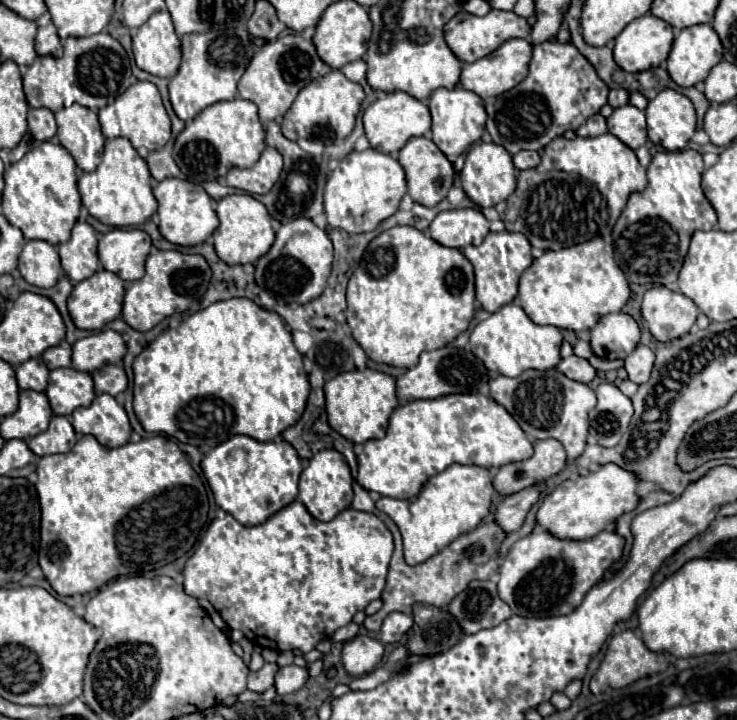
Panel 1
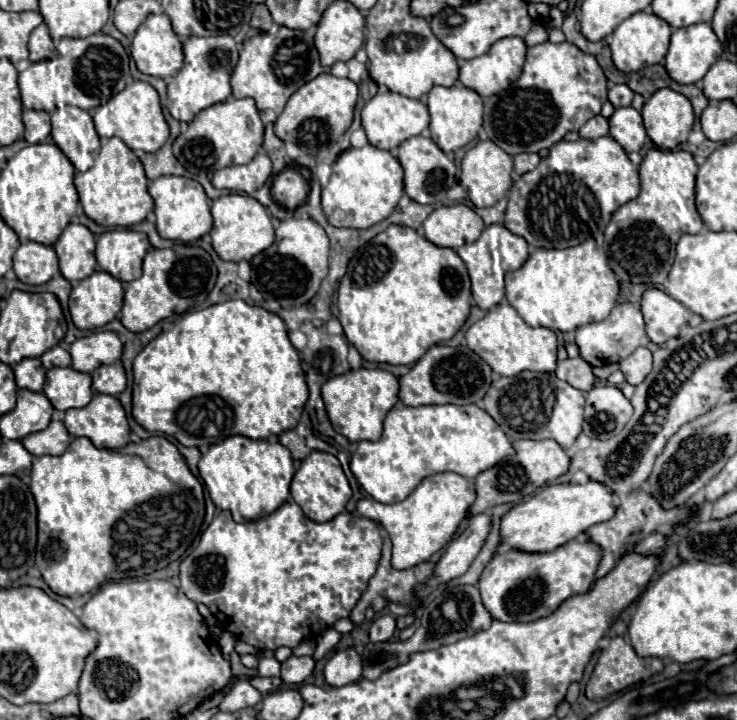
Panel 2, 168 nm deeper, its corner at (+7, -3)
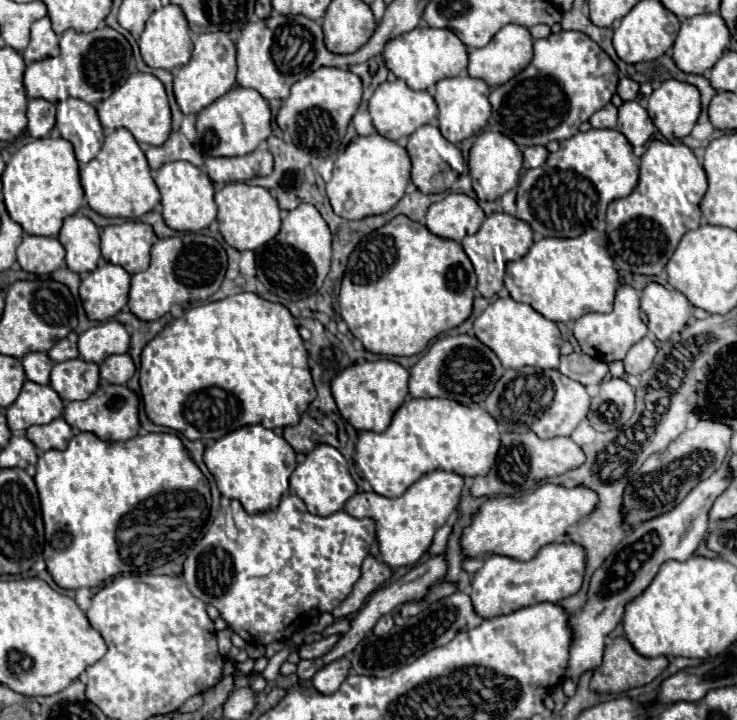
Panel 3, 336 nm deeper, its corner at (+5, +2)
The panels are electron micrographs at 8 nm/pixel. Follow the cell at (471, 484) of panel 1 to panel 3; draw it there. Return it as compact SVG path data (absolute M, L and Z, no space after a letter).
M432 471L422 475L402 497L390 499L378 493L356 493L348 499L346 511L352 517L370 517L376 521L376 537L380 545L380 557L390 567L416 565L430 549L434 533L448 521L450 513L458 509L464 489L464 477L450 471Z

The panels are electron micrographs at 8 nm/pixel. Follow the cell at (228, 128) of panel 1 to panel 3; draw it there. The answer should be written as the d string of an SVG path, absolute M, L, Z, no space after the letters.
M234 87L228 91L228 95L222 95L212 105L204 107L198 113L196 121L196 141L194 147L204 157L242 157L252 153L260 147L262 141L268 139L272 133L270 129L272 113L268 107L268 101L254 89Z

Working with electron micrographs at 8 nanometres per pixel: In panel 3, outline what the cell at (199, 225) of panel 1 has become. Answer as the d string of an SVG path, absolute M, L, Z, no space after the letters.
M172 161L162 165L156 171L156 187L162 195L162 217L166 225L174 231L188 231L196 233L200 229L206 229L216 219L216 203L214 203L214 187L206 173L202 173L198 167L194 167L188 161Z

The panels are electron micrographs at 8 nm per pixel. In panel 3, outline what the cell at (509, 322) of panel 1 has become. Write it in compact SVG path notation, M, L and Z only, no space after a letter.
M512 297L496 299L488 305L488 309L474 321L474 335L490 347L500 363L506 369L520 369L524 365L538 367L538 369L556 369L560 359L560 343L562 335L554 321L544 319L532 307L514 301Z

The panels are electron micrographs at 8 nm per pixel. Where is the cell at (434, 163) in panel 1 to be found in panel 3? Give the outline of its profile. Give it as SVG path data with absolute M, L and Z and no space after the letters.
M424 125L408 137L406 151L412 159L412 183L424 193L444 193L456 181L456 177L464 171L464 161L460 151L448 143L436 125Z

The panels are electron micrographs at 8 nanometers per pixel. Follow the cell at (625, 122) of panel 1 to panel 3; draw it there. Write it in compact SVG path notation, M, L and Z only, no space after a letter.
M634 99L622 103L618 109L618 131L630 141L630 145L640 147L650 141L654 133L654 123L648 117L646 109Z

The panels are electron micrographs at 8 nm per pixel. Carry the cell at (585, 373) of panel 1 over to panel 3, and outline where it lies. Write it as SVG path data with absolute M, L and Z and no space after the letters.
M570 353L570 355L560 357L558 371L588 387L588 385L598 385L606 377L608 365L600 363L598 359L588 357L584 353Z

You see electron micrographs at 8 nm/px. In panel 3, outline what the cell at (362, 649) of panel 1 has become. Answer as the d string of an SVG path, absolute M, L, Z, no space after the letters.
M346 657L336 659L336 661L324 665L324 667L314 675L312 683L314 683L314 687L316 687L320 693L330 695L330 693L334 693L334 691L340 687L340 683L350 675L350 667L352 667L350 659L346 659Z

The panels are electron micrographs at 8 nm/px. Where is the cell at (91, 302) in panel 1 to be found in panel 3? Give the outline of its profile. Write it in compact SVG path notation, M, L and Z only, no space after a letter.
M112 263L98 267L82 277L80 301L86 317L92 321L106 321L114 317L126 303L130 291L130 275Z

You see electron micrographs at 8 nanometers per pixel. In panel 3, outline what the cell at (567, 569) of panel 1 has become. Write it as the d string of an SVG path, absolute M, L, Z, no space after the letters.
M550 543L530 561L518 561L506 555L492 555L472 579L472 603L482 619L508 615L542 601L558 603L580 591L586 571L586 551L578 543Z

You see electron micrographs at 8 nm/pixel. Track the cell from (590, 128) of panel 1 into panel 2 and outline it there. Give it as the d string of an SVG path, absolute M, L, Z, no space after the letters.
M598 114L598 116L594 116L594 118L590 118L582 128L580 128L580 136L582 138L590 138L590 140L594 140L594 138L600 138L600 136L606 136L608 134L608 118L604 118L602 114Z

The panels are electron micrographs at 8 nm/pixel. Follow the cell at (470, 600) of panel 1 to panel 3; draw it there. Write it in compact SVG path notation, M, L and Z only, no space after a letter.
M456 591L444 599L438 599L428 609L418 613L416 617L410 617L404 627L394 627L388 635L378 637L374 633L366 635L356 649L348 655L352 661L352 669L358 675L370 675L370 677L388 677L400 667L406 667L408 663L414 663L424 651L430 651L432 647L442 647L444 643L452 641L460 631L478 627L484 619L474 611L470 595Z

